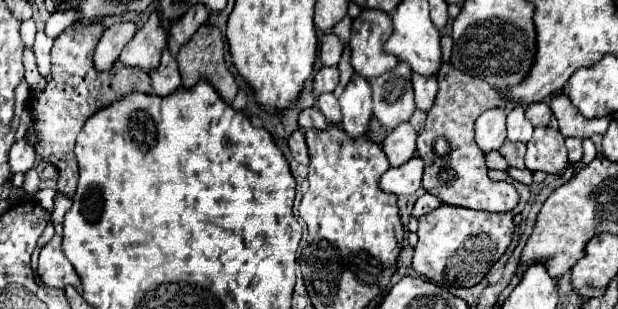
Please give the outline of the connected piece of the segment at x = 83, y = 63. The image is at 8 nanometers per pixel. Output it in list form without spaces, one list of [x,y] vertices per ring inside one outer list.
[[[72,24],[56,40],[52,48],[52,80],[48,82],[42,94],[32,94],[32,118],[34,128],[40,138],[36,144],[36,154],[46,162],[58,168],[58,192],[64,196],[74,196],[76,192],[76,156],[74,142],[84,122],[96,114],[100,108],[106,108],[114,100],[128,96],[132,92],[152,94],[150,76],[138,68],[126,68],[120,62],[116,64],[116,74],[98,72],[92,64],[94,48],[102,36],[104,28],[100,24]]]

